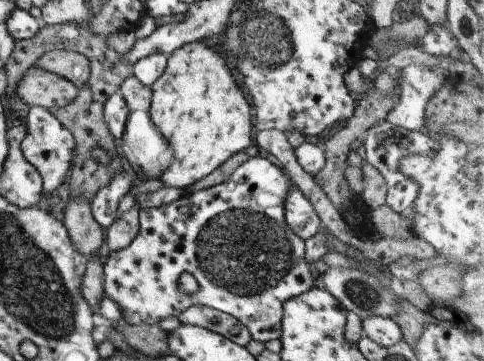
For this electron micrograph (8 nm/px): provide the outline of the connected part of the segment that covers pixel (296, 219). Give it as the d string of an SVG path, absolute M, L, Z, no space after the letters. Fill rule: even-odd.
M295 185L290 190L290 195L286 197L284 216L289 227L303 241L313 237L322 227L322 221L312 203Z

